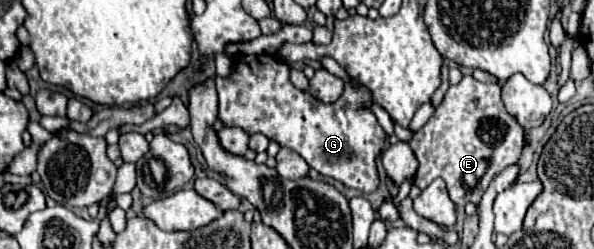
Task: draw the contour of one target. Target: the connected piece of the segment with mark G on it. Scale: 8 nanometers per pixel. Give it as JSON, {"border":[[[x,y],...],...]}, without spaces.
{"border":[[[243,55],[235,59],[235,71],[231,77],[221,79],[217,77],[217,93],[219,93],[219,119],[225,123],[225,127],[241,127],[249,135],[253,133],[265,133],[271,141],[281,143],[281,147],[289,147],[297,151],[309,167],[317,169],[321,175],[333,177],[347,187],[359,189],[363,193],[371,193],[379,187],[379,175],[377,175],[377,157],[385,143],[385,131],[377,123],[375,115],[371,113],[371,93],[367,87],[359,85],[353,87],[351,83],[345,85],[343,95],[339,101],[325,105],[313,95],[299,91],[289,81],[289,65],[283,61],[277,61],[273,55]]]}

